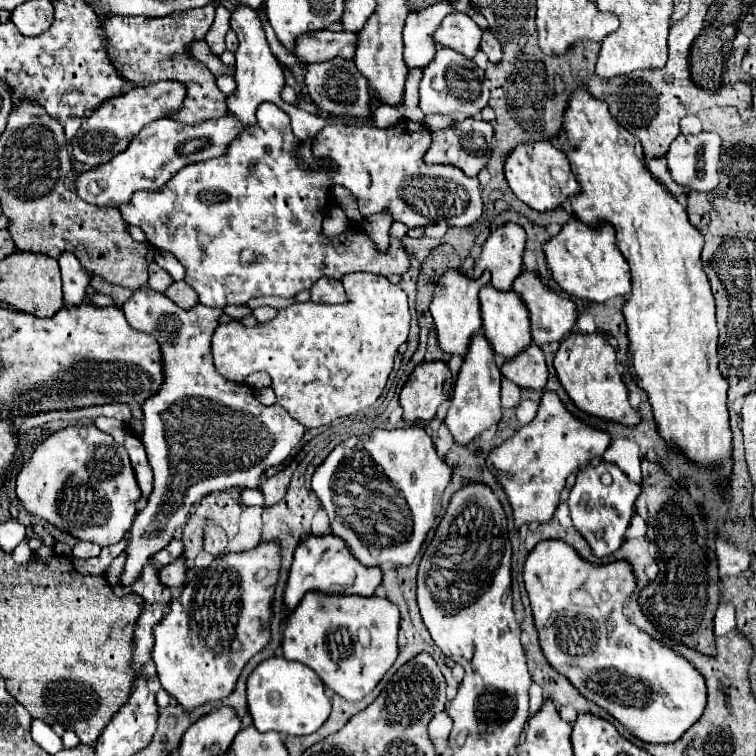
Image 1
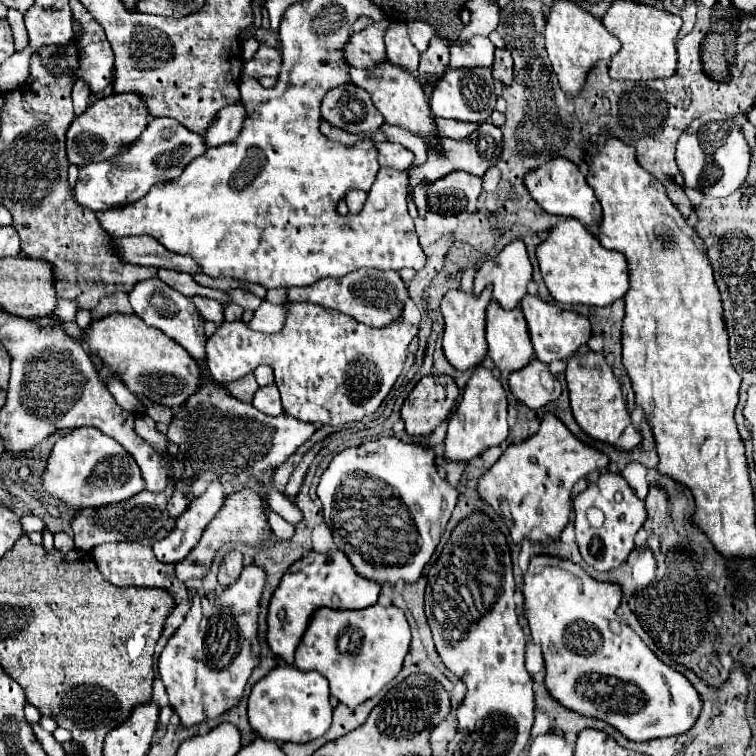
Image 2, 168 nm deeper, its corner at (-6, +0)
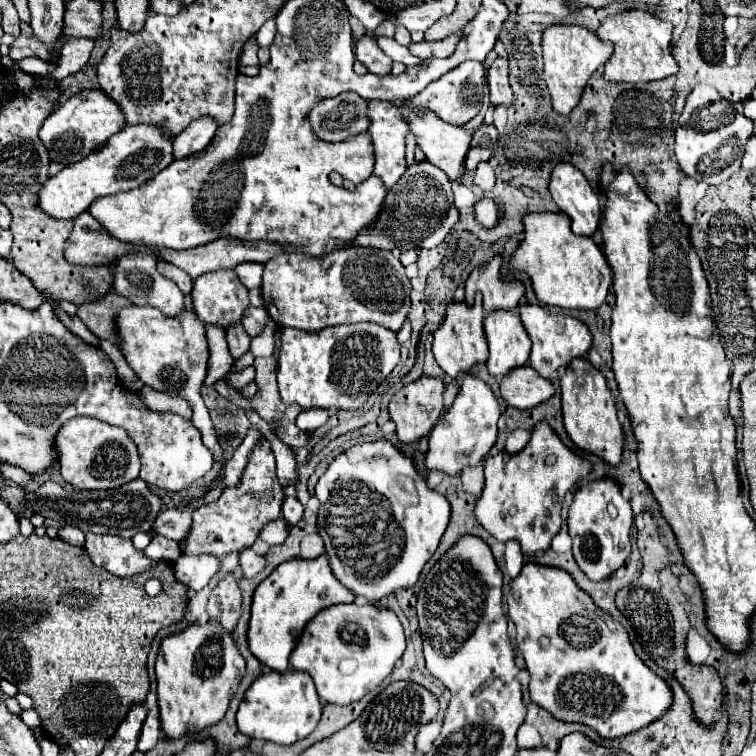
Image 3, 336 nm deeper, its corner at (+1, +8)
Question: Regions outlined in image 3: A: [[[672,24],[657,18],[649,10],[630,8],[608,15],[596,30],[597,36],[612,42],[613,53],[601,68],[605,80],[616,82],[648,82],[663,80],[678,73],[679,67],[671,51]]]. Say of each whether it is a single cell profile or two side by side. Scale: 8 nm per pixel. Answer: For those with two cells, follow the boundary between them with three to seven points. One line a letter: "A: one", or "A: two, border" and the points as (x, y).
A: one

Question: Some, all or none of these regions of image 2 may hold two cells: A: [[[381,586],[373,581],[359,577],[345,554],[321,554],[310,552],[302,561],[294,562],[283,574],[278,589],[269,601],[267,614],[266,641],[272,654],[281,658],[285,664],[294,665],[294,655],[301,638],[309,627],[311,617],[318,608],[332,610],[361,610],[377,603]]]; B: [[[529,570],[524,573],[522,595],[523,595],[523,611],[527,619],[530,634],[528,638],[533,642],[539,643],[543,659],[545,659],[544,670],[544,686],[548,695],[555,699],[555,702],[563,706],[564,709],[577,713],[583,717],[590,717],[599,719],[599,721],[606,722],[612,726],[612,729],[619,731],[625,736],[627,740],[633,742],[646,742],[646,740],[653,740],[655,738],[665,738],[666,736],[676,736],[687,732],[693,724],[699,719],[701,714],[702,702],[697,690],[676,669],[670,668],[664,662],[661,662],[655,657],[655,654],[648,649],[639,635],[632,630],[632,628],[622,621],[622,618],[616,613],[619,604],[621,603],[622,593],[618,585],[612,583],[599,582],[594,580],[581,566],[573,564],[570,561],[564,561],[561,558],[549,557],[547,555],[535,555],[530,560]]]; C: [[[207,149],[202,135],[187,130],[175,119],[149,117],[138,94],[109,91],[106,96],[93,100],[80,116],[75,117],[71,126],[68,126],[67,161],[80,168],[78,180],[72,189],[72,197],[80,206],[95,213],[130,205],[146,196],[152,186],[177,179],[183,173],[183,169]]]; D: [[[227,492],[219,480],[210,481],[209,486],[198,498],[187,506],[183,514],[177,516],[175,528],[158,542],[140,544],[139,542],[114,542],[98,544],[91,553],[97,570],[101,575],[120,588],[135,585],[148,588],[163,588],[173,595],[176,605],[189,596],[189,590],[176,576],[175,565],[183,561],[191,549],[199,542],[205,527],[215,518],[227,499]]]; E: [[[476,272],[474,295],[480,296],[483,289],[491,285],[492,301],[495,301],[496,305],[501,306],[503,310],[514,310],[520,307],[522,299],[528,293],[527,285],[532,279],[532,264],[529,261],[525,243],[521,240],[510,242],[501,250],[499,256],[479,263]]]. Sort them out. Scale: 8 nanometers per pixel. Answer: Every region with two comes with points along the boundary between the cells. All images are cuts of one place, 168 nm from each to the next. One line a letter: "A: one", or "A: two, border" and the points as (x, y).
A: one
B: one
C: two, border (151, 118), (142, 132), (117, 154), (111, 158), (89, 162), (80, 168)
D: two, border (151, 544), (151, 552), (159, 560), (170, 562), (174, 565)
E: one

